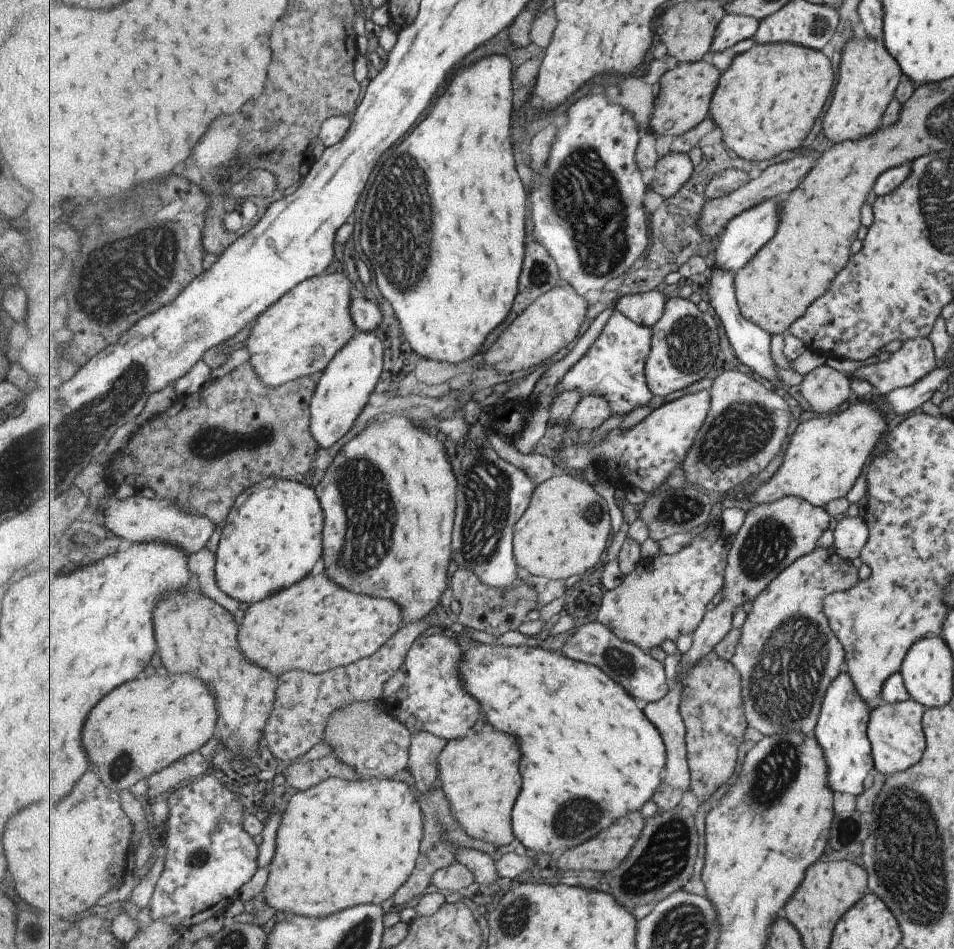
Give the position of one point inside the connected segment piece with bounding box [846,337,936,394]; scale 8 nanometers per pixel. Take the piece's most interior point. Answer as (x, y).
(914, 359)

